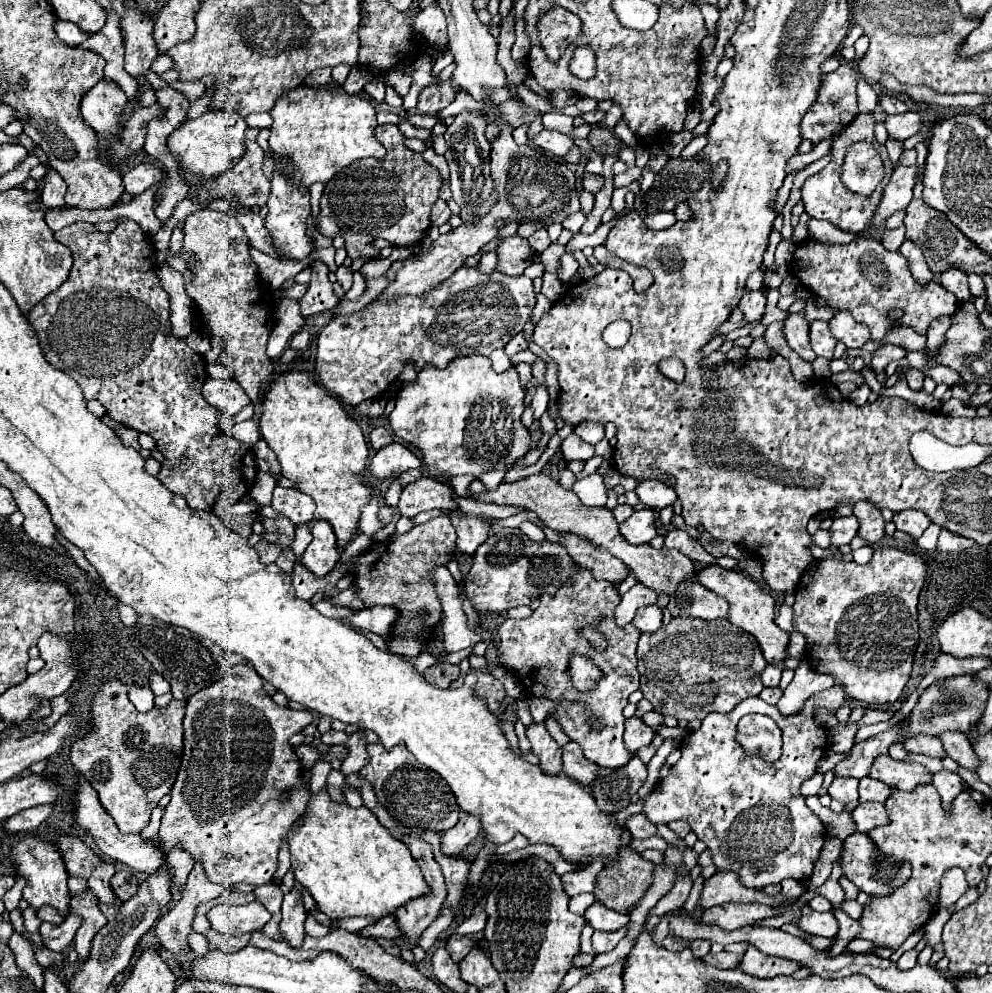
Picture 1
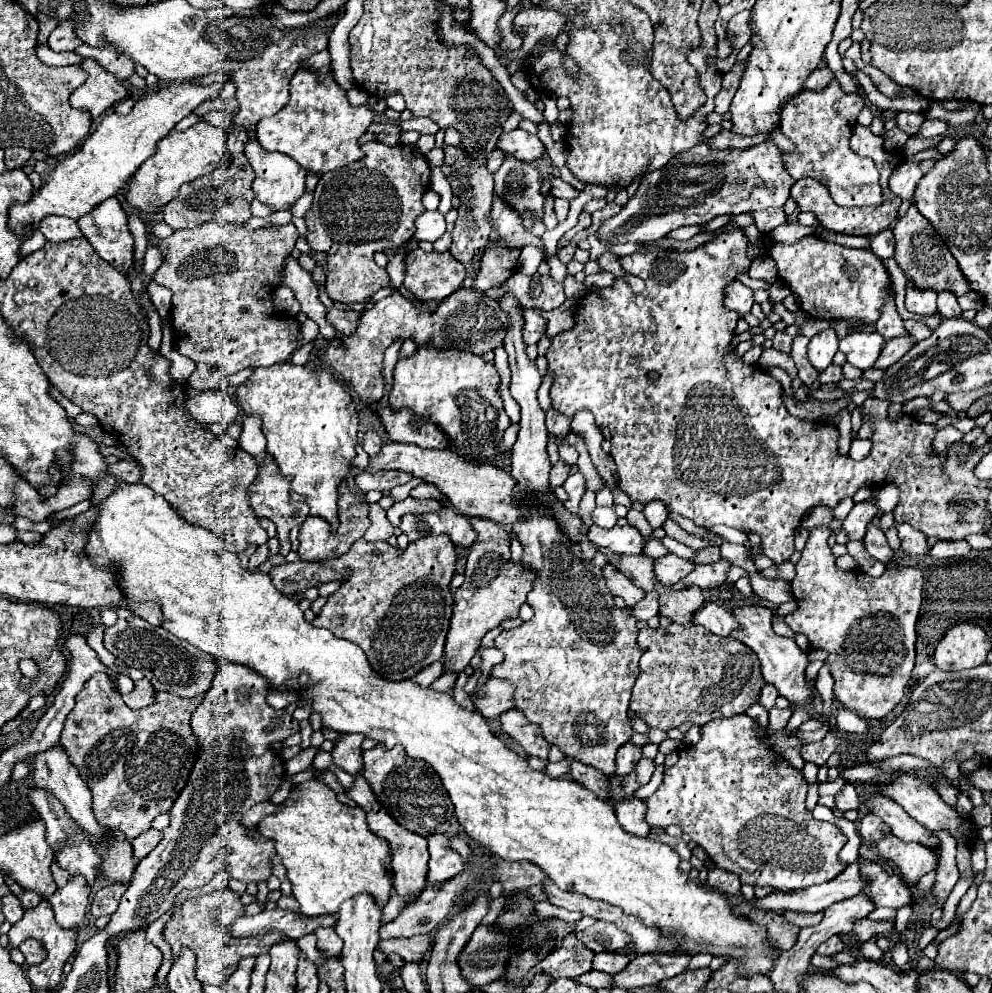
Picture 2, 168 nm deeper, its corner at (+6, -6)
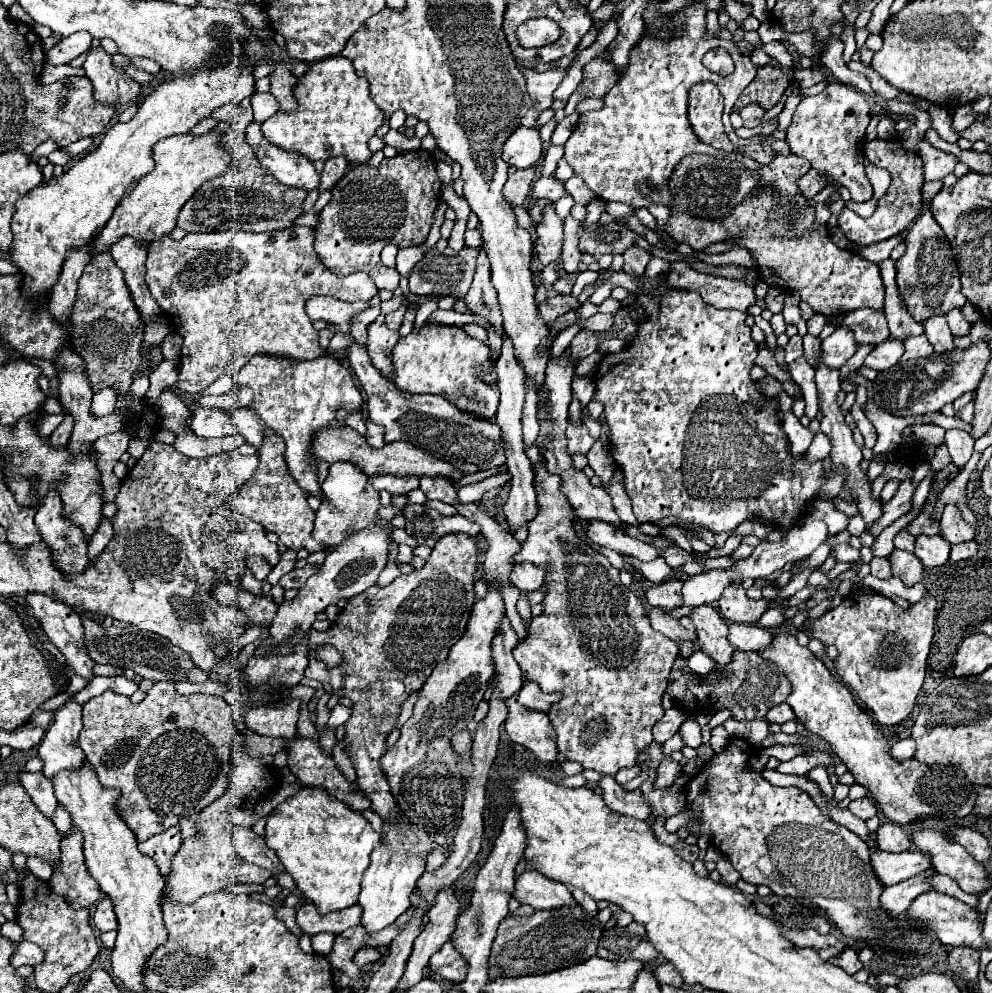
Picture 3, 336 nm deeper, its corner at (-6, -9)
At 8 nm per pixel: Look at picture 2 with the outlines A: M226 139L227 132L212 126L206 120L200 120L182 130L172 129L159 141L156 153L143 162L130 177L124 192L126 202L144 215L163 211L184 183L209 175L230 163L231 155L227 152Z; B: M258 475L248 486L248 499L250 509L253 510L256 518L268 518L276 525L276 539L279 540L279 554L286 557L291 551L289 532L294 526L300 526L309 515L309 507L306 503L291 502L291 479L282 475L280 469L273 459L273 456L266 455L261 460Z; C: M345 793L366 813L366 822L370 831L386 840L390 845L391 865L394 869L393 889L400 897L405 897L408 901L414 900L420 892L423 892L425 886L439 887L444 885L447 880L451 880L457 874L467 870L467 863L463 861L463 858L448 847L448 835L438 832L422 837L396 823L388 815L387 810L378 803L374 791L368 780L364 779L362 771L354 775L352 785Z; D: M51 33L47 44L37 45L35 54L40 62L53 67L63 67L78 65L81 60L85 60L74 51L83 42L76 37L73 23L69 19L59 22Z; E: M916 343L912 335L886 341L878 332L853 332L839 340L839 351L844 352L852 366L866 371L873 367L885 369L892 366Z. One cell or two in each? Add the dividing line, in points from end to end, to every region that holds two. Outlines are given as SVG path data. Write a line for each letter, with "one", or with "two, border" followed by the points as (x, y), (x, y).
A: one
B: one
C: two, border (426, 837), (425, 842), (428, 853), (427, 884)
D: two, border (46, 45), (57, 52), (73, 51)
E: two, border (887, 341), (881, 347), (879, 355), (873, 364), (874, 366)

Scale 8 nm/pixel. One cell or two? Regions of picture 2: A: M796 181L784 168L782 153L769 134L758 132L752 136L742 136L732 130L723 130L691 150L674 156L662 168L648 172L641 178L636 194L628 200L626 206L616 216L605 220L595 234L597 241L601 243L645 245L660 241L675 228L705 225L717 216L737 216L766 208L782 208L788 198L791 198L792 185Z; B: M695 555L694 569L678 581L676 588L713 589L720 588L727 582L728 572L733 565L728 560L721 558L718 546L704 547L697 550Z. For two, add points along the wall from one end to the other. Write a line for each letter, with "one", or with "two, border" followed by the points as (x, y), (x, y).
A: two, border (769, 138), (756, 145), (741, 149), (711, 148), (705, 142)
B: two, border (721, 558), (710, 563), (698, 562), (694, 564)

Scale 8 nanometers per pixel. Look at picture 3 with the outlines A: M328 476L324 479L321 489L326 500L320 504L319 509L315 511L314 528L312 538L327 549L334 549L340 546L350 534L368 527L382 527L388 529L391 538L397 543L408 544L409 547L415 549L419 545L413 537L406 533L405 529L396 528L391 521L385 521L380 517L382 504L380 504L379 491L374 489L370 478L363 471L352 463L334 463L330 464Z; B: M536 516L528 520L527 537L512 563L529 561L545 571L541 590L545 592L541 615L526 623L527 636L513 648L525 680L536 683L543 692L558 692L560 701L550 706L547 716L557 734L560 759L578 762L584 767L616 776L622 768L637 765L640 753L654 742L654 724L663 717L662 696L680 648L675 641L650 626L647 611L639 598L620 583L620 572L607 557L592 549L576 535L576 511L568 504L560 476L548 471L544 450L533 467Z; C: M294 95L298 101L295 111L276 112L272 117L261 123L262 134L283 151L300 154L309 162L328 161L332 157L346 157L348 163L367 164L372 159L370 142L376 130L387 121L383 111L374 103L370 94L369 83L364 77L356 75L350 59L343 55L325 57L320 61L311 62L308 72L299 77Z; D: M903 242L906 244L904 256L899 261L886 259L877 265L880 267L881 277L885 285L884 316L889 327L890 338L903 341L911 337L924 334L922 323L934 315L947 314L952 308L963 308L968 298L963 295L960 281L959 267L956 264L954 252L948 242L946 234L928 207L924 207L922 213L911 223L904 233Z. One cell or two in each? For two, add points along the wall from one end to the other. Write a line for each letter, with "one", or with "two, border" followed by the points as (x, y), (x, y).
A: one
B: one
C: one
D: two, border (895, 261), (895, 282), (898, 292), (907, 310), (921, 323)

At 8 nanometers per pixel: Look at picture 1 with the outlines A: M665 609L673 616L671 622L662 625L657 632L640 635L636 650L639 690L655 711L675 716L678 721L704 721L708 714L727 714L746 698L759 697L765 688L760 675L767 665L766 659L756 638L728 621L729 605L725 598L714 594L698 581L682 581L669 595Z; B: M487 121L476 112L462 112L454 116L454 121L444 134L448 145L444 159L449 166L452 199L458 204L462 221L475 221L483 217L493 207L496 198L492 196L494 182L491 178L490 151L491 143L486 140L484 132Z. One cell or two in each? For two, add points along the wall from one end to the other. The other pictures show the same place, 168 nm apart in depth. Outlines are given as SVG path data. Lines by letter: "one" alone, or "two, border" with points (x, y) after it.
A: two, border (673, 617), (690, 616), (706, 620), (727, 617)
B: one

